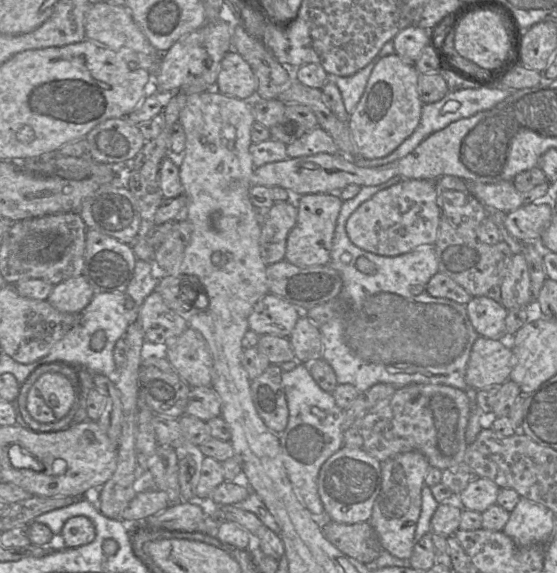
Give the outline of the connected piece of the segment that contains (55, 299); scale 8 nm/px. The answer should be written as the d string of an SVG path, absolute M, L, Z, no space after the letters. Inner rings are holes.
M82 274L53 286L47 301L60 312L80 314L94 295L92 286Z

